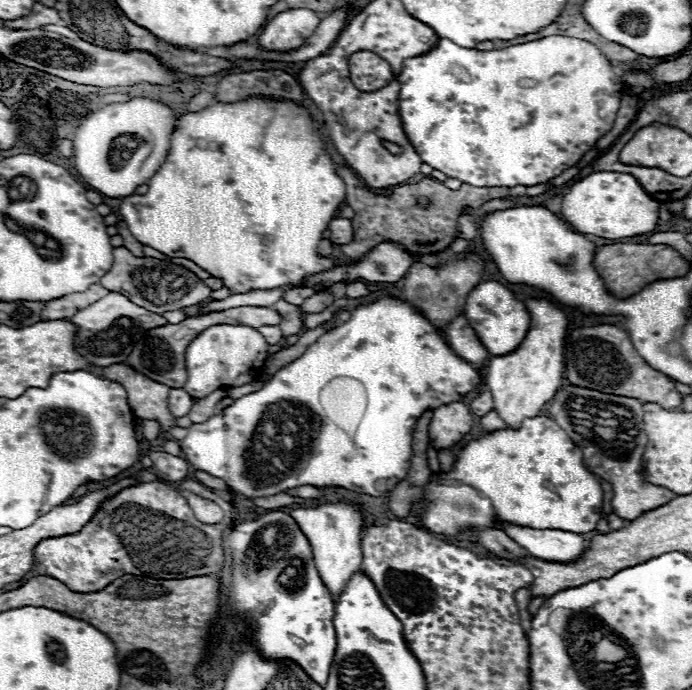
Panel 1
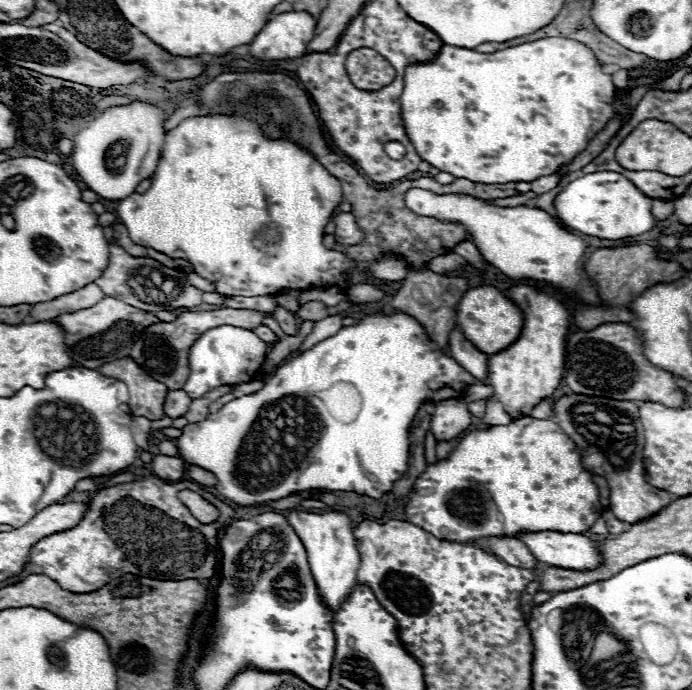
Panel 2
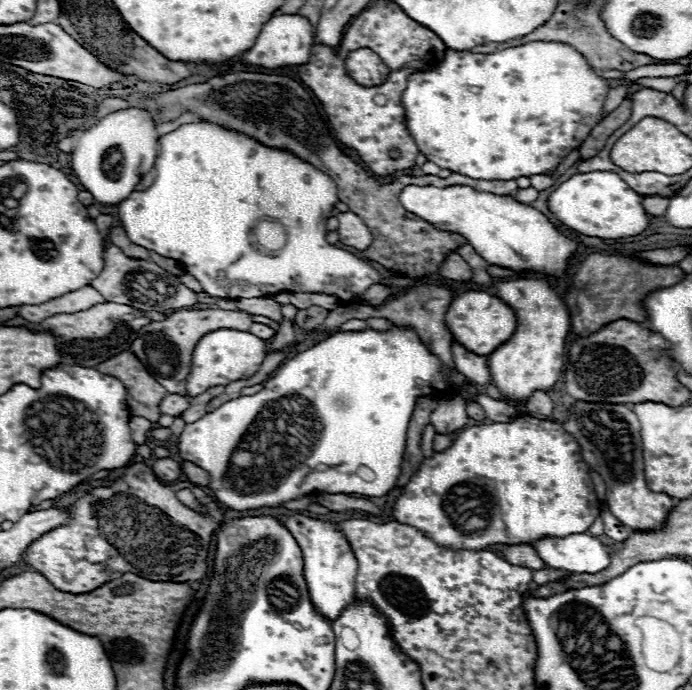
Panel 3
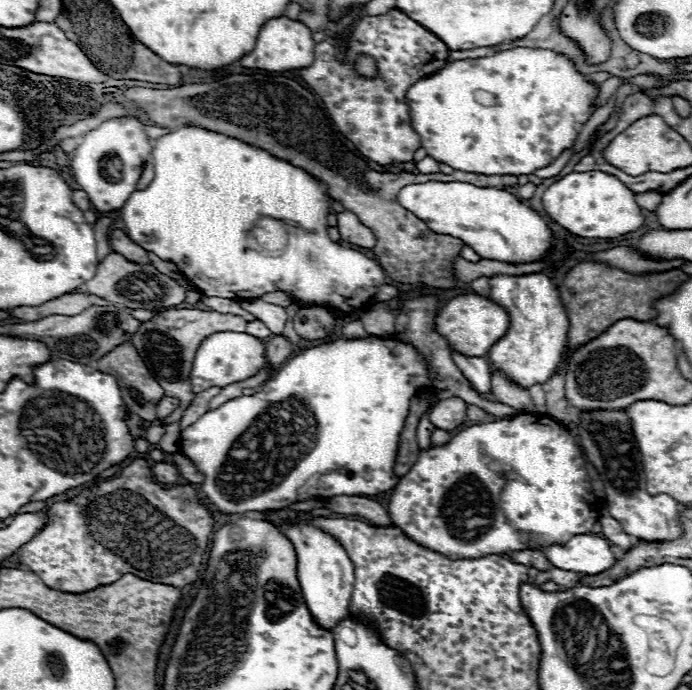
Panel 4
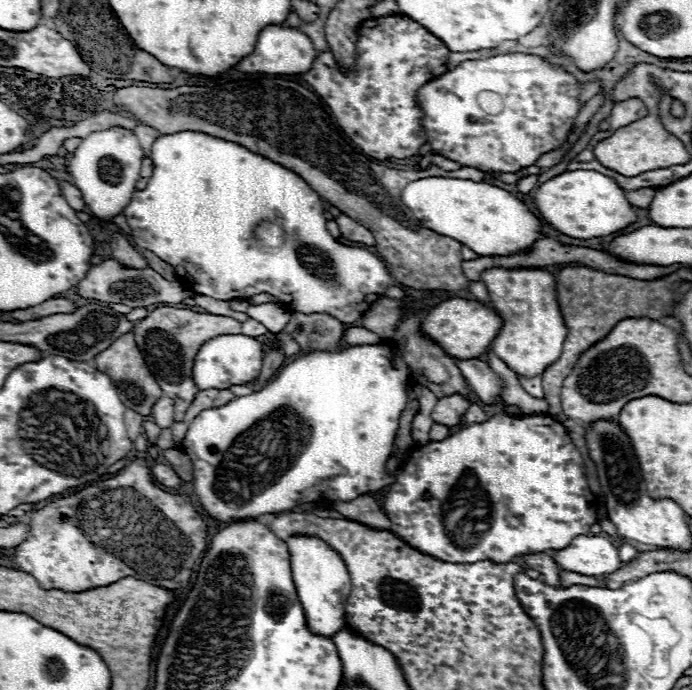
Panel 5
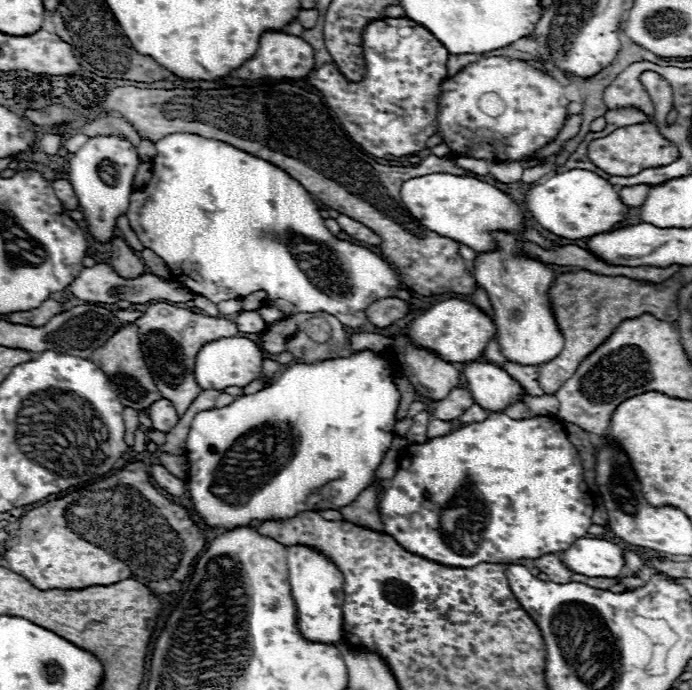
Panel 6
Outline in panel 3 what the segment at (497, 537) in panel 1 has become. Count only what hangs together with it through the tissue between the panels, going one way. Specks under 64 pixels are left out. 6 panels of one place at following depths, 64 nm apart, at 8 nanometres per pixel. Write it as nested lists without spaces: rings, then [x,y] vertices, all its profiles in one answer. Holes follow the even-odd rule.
[[[512,544],[512,546],[502,546],[498,550],[504,560],[508,560],[510,564],[524,564],[524,568],[532,568],[532,570],[540,570],[546,564],[540,560],[540,556],[534,552],[532,546],[528,544]]]

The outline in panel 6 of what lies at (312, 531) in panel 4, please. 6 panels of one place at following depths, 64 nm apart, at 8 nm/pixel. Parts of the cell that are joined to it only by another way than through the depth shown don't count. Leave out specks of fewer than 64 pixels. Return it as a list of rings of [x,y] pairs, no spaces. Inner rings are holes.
[[[294,544],[286,548],[288,570],[290,570],[290,590],[298,608],[298,628],[304,638],[312,642],[336,644],[344,632],[342,604],[344,604],[344,576],[338,566],[326,558],[322,552]]]

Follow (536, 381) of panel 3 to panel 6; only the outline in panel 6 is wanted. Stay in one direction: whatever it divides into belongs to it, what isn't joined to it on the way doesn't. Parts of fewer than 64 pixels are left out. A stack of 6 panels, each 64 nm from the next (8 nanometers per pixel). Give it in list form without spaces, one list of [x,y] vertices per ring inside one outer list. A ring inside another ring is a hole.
[[[496,232],[500,244],[494,252],[484,252],[474,258],[474,278],[486,290],[498,328],[500,352],[506,360],[522,366],[540,366],[562,352],[564,336],[556,324],[548,290],[554,282],[554,272],[536,260],[518,254],[518,240],[512,234]]]

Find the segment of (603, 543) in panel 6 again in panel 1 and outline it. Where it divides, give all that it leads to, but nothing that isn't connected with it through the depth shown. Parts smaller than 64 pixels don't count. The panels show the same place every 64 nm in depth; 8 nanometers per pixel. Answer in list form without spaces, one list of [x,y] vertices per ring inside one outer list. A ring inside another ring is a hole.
[[[502,524],[502,530],[532,556],[548,562],[572,562],[586,548],[586,540],[574,532],[534,530],[518,524]]]

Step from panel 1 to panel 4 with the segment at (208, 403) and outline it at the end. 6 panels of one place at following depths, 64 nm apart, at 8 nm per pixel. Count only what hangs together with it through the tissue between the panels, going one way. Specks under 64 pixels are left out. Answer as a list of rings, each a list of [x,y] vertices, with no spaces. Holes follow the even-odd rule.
[[[214,386],[214,388],[208,388],[208,390],[204,390],[204,392],[200,392],[200,394],[194,396],[192,404],[190,404],[190,406],[184,410],[184,414],[182,414],[182,430],[184,430],[188,424],[194,424],[194,422],[208,410],[208,402],[210,402],[218,392],[220,392],[220,388]]]

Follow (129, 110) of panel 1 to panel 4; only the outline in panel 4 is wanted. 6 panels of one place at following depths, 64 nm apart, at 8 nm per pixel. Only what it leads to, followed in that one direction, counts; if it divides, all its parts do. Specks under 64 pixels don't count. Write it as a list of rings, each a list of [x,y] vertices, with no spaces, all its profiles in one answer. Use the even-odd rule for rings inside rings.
[[[136,116],[112,118],[78,140],[78,148],[72,152],[70,168],[76,182],[88,194],[98,212],[112,212],[122,208],[130,194],[136,190],[140,170],[152,154],[152,140],[148,140],[144,126],[146,124]]]

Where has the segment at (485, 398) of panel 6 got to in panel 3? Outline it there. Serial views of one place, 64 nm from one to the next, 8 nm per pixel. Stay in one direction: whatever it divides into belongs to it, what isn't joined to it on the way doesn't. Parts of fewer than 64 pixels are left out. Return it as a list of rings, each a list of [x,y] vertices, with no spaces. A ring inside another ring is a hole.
[[[452,340],[452,356],[454,356],[454,364],[456,368],[474,384],[478,386],[486,386],[490,382],[490,370],[488,370],[488,360],[486,356],[478,356],[472,354],[470,350],[466,350],[462,344],[458,344],[456,340]]]

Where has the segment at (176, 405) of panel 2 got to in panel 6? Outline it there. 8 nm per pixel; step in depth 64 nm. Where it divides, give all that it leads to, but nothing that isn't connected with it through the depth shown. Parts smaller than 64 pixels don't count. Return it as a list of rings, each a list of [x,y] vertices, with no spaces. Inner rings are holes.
[[[160,398],[158,402],[154,402],[148,408],[148,416],[150,416],[154,428],[160,432],[170,432],[178,424],[178,414],[176,414],[172,402],[166,398]]]

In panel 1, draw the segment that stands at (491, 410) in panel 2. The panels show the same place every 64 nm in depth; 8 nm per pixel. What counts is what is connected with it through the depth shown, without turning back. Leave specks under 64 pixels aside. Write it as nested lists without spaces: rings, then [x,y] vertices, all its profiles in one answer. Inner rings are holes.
[[[492,410],[492,412],[488,412],[486,416],[480,418],[480,428],[482,428],[484,434],[490,434],[490,432],[494,432],[494,430],[504,430],[506,424],[504,424],[504,420],[496,414],[496,410]]]

